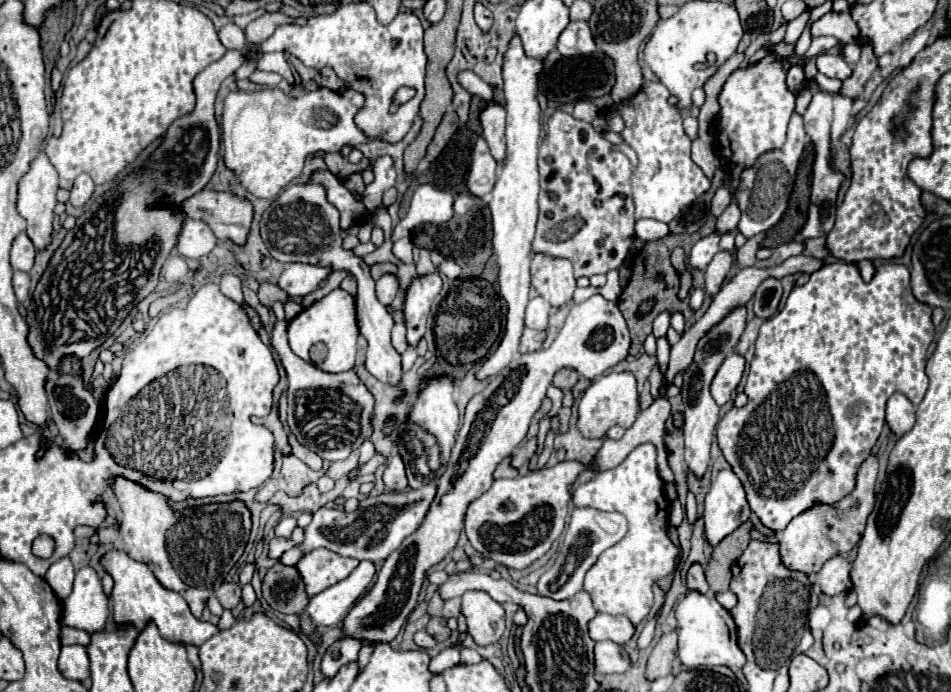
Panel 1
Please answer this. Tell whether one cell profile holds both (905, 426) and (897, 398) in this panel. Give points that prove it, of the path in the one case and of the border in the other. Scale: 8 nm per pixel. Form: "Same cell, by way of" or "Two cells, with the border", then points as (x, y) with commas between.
Same cell, by way of (899, 411)

